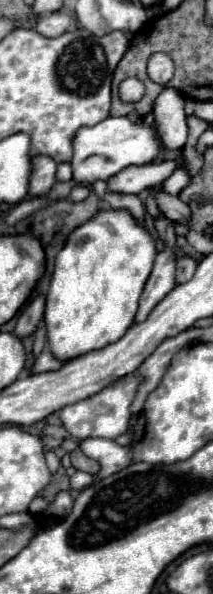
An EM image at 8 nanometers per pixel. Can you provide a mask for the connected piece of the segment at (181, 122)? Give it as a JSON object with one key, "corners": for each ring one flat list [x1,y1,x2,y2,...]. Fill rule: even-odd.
{"corners":[[165,89,155,101,155,131,165,149,181,149,187,141,189,127,183,103,183,95,175,89]]}

